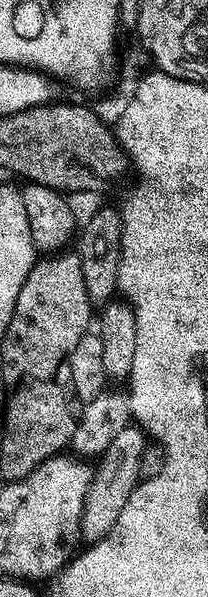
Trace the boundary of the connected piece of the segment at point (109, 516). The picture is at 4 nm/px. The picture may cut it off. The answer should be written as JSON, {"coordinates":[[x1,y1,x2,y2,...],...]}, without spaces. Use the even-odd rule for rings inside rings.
{"coordinates":[[129,425,110,441,110,445,99,456,92,472,90,487,86,493,82,519,80,521,80,539,85,544,91,545,102,541,110,529,114,529,114,521,118,521,118,513,126,509,126,501,130,501,130,493,135,489,136,484,141,482,140,458,146,446,145,432,135,425]]}

